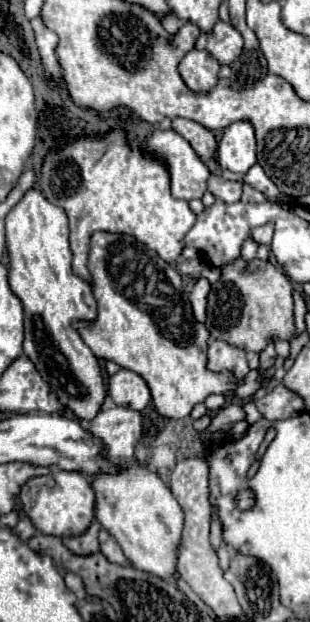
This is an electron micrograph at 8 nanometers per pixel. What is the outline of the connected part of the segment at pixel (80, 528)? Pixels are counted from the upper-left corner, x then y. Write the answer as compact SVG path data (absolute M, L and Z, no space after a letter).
M58 472L58 484L54 476L38 476L26 482L20 492L20 508L34 522L34 526L52 536L80 536L94 522L94 490L90 480L78 472Z

